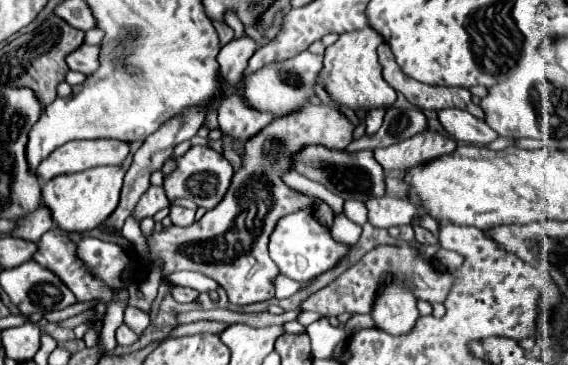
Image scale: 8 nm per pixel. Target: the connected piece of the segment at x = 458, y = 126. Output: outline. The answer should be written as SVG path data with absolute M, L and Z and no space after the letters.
M455 108L441 110L439 122L443 124L443 128L447 130L449 136L453 136L455 140L469 142L469 144L485 146L499 136L493 128L489 128L489 124L485 120L479 120L479 118L471 116L469 112L455 110Z

